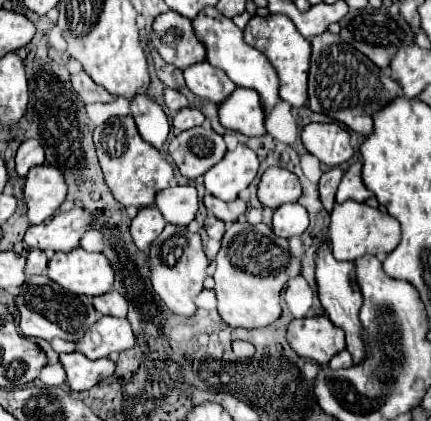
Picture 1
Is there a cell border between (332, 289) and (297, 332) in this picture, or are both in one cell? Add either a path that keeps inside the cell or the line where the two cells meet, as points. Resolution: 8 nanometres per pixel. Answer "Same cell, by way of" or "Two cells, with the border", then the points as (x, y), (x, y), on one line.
Two cells, with the border (325, 314), (335, 326), (341, 328), (345, 333), (346, 349)

